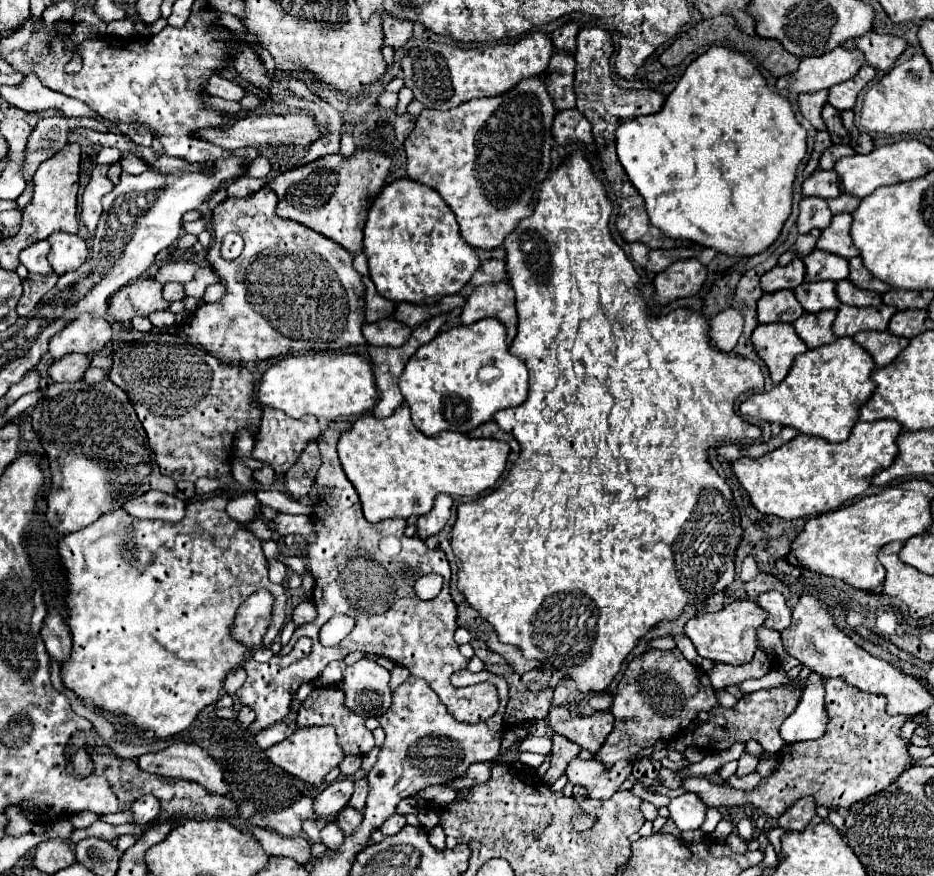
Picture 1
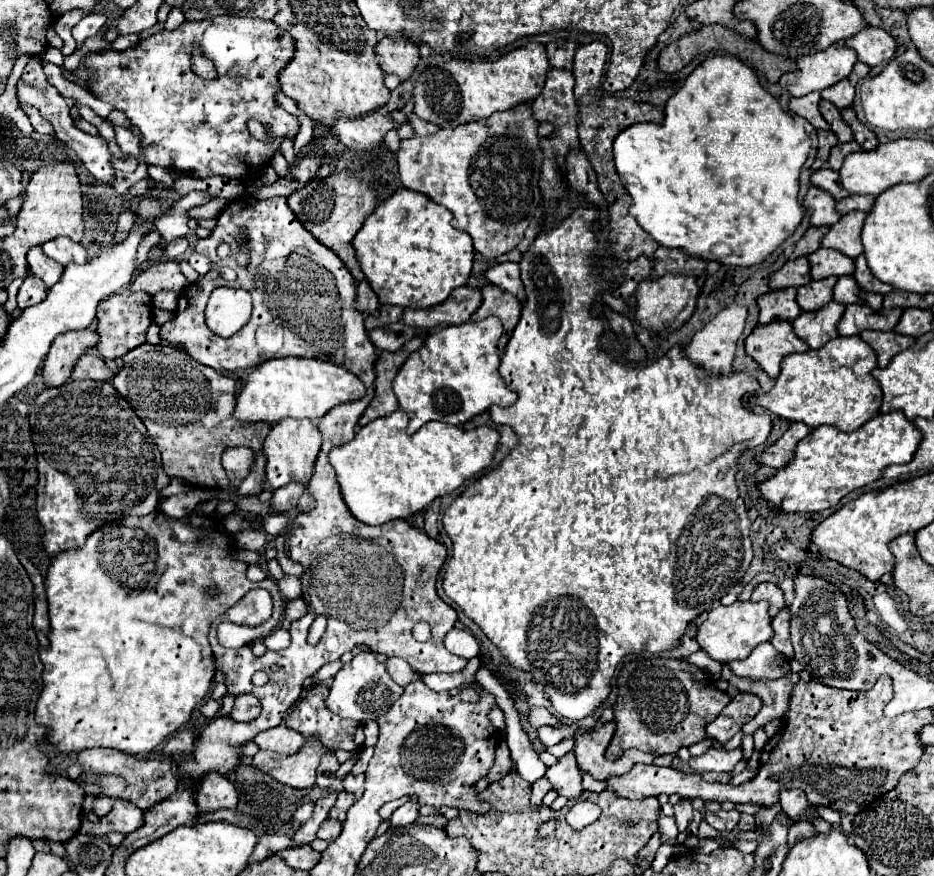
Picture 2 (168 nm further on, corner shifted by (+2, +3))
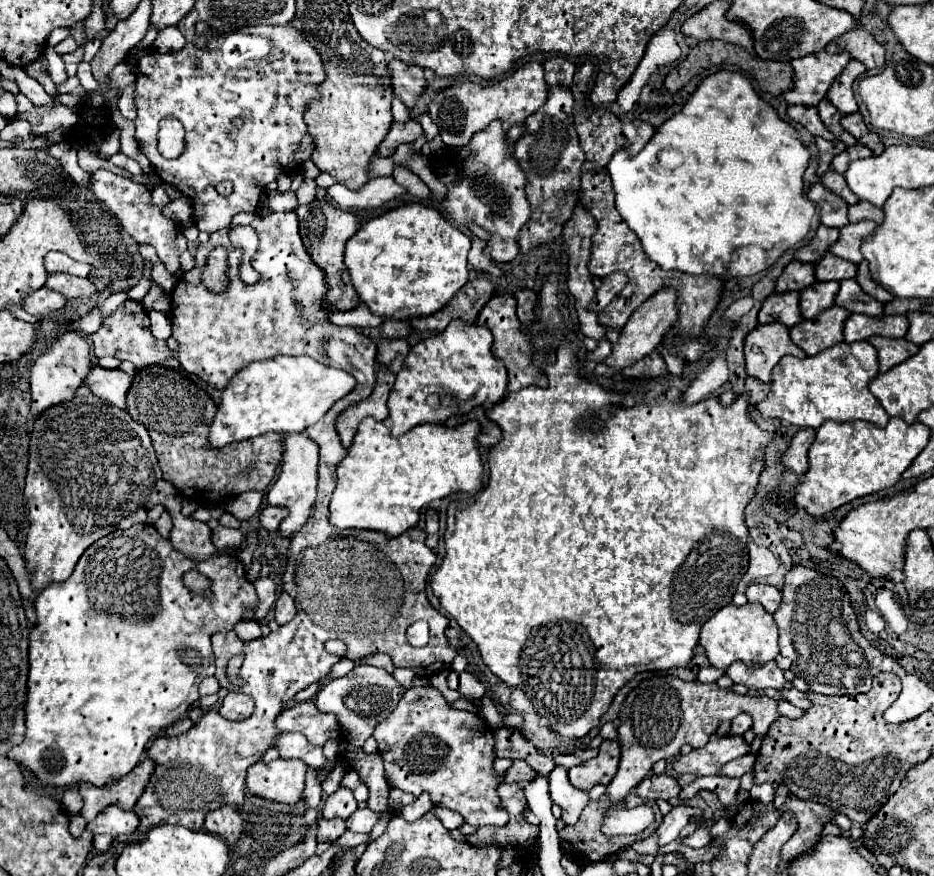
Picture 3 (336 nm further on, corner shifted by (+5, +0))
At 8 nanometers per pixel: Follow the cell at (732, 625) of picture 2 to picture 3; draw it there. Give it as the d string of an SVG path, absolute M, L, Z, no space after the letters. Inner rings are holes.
M747 603L743 607L727 605L719 609L711 621L701 629L701 647L705 649L709 661L717 669L727 669L733 661L743 661L747 667L761 667L779 655L779 631L773 615L763 609L763 605Z

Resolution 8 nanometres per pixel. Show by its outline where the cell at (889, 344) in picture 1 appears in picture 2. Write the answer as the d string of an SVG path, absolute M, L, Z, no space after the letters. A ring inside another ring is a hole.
M864 330L860 336L876 352L880 368L888 366L892 356L896 356L898 352L910 348L916 342L916 338L902 336L902 334L894 334L894 340L892 340L892 332L876 332L876 330Z

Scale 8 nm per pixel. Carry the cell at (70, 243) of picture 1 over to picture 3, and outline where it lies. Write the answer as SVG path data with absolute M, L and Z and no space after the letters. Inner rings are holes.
M53 251L53 253L47 253L47 257L45 257L45 269L49 273L69 273L69 275L77 275L77 277L89 277L91 265L73 261L65 253Z

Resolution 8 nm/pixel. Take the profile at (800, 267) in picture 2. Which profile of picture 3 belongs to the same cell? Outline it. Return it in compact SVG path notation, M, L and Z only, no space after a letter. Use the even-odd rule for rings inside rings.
M791 261L783 269L775 291L777 293L801 291L801 289L805 289L813 283L815 283L815 265L805 265L805 263L799 263L799 261Z

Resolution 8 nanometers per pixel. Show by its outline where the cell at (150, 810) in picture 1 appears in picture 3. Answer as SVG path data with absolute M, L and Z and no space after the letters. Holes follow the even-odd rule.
M115 805L105 807L93 821L89 821L87 831L91 833L107 833L111 837L115 835L131 835L139 825L139 819L135 811L123 811Z

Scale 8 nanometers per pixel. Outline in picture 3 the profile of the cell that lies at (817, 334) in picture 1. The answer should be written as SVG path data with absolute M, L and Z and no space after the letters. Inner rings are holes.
M831 307L815 319L801 321L791 329L791 339L807 355L817 355L823 349L829 349L843 341L843 325L851 313L841 307Z

